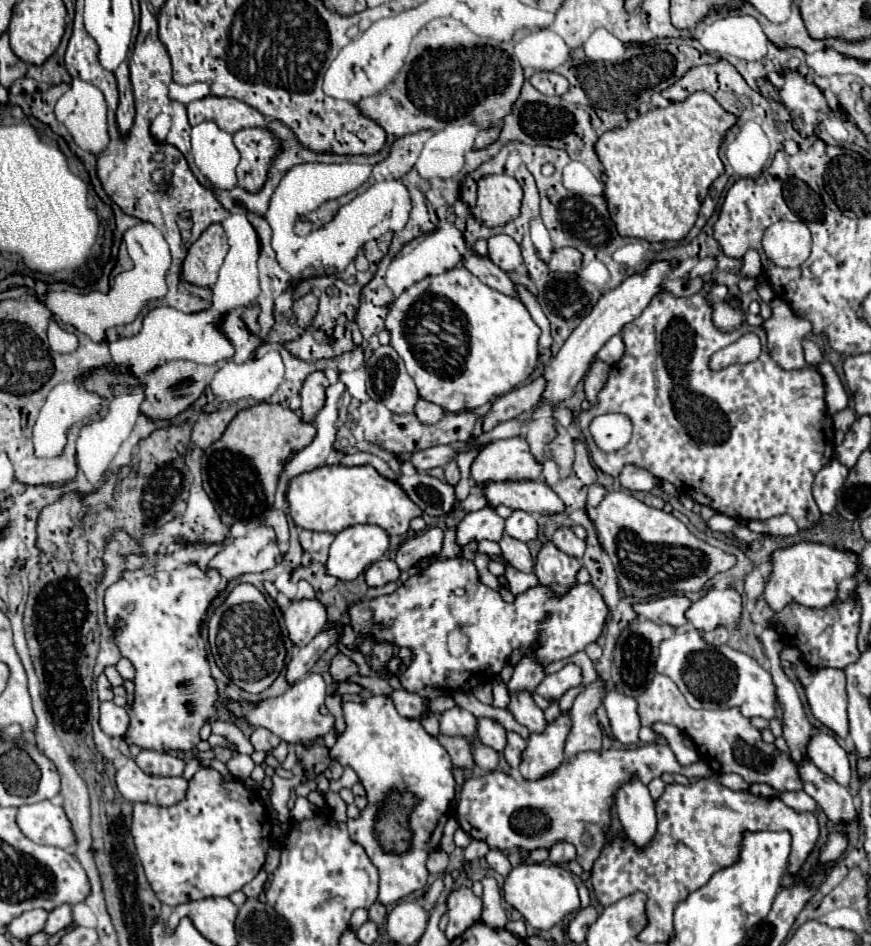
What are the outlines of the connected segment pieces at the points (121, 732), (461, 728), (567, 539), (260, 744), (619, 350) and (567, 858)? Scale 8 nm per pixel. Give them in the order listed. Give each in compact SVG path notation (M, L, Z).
M101 702L101 730L111 738L123 738L129 728L129 714L113 702Z
M459 706L439 714L439 724L441 734L445 736L463 736L465 740L471 740L477 732L477 718Z
M567 526L559 528L559 530L553 534L553 544L555 544L561 552L565 552L565 554L569 554L569 556L573 556L573 558L581 558L583 552L585 552L585 542L579 540Z
M257 728L257 730L251 734L251 744L255 746L255 750L267 752L267 750L275 748L279 742L281 742L281 740L279 740L273 732L269 732L269 730L265 730L265 728Z
M613 336L613 338L599 350L597 358L603 360L603 362L607 362L607 364L615 364L615 362L621 360L623 352L625 352L625 344L623 344L621 336Z
M559 842L549 850L549 862L551 864L567 864L575 858L575 846L567 842Z

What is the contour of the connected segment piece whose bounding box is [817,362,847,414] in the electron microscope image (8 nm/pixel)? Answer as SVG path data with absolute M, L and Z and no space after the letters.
M823 362L823 364L817 366L817 370L825 378L825 386L829 390L829 398L827 398L827 410L829 410L829 414L837 414L837 412L845 410L847 408L847 394L845 394L845 388L843 388L839 376L835 374L833 366L827 364L827 362Z

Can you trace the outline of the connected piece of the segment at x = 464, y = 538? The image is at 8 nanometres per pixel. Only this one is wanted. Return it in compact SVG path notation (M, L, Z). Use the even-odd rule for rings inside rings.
M483 508L477 512L469 512L459 524L457 524L457 544L467 546L469 542L481 542L481 540L493 540L499 542L503 538L505 520L495 512L495 508Z

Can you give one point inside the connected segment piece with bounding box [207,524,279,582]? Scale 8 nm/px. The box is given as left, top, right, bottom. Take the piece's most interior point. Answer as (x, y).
(256, 552)

